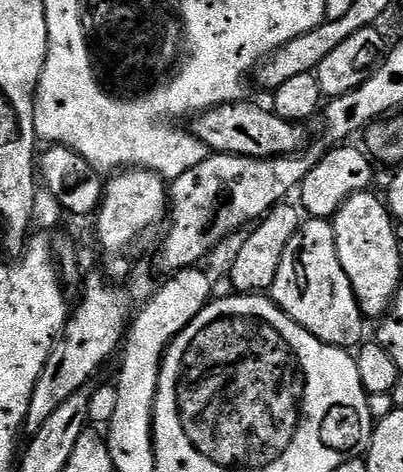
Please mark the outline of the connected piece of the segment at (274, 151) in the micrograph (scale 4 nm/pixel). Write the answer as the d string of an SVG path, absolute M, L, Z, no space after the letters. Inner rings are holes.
M249 101L228 102L222 106L215 106L211 110L200 111L192 119L194 122L193 126L191 125L191 132L205 145L206 151L215 154L238 154L248 158L283 158L287 154L297 154L306 149L306 127L302 123L283 120L277 114L274 114L272 109L265 107L264 110L259 103Z

